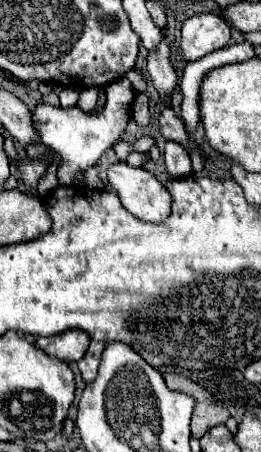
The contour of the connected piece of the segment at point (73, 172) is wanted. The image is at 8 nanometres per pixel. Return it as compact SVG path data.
M128 78L114 80L108 84L108 100L106 106L98 114L86 114L78 106L70 108L56 108L48 104L38 104L32 110L32 126L40 136L40 144L48 146L50 150L60 154L57 178L60 186L70 186L76 182L76 176L90 166L94 166L100 156L120 138L128 120L130 120L130 106L134 100L134 88Z

